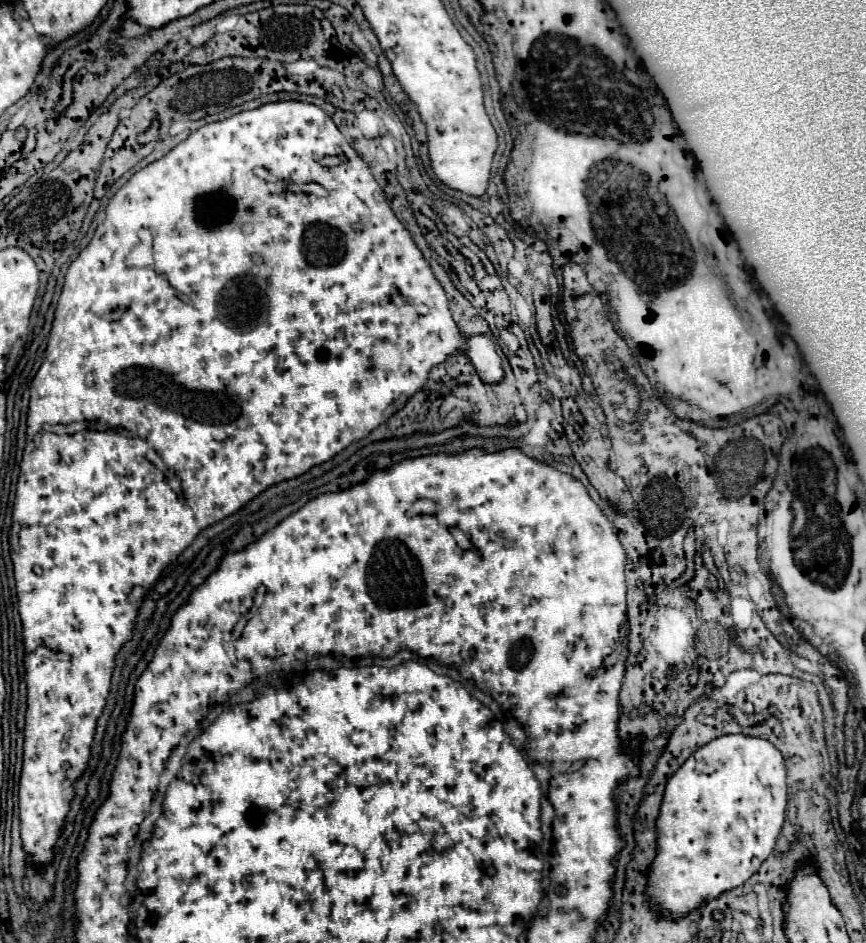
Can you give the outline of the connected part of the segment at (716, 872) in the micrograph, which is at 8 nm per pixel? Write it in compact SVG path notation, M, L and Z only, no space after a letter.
M723 735L703 745L667 781L667 797L663 795L657 819L659 853L653 861L647 885L649 903L659 911L669 911L673 919L679 919L703 901L743 885L771 855L783 827L785 807L785 761L775 745L747 735Z

